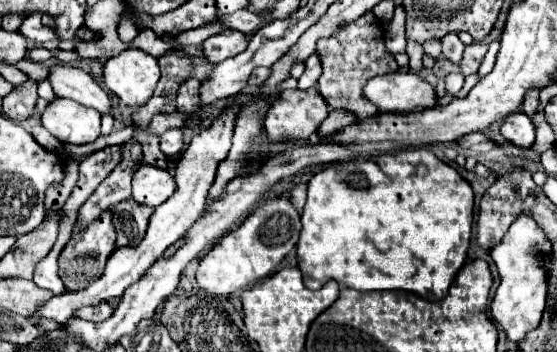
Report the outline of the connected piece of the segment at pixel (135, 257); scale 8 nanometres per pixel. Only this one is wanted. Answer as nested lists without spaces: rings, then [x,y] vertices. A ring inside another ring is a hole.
[[[232,107],[226,115],[222,115],[220,119],[214,121],[214,125],[206,131],[202,131],[200,135],[194,135],[186,147],[186,151],[182,153],[180,161],[176,163],[174,169],[174,181],[176,181],[176,191],[172,193],[172,197],[158,205],[154,215],[150,217],[150,225],[146,231],[146,237],[142,239],[142,243],[138,247],[126,247],[126,249],[116,249],[114,255],[110,257],[110,263],[106,263],[106,271],[100,279],[96,279],[92,285],[88,285],[82,291],[68,291],[62,293],[58,297],[52,297],[50,301],[46,301],[32,317],[30,321],[36,325],[40,317],[46,319],[54,319],[58,323],[66,323],[72,313],[80,307],[88,307],[88,305],[98,305],[102,301],[108,301],[112,297],[120,297],[126,287],[130,287],[130,283],[136,283],[146,269],[172,245],[176,243],[180,237],[184,237],[184,233],[190,229],[190,225],[204,213],[206,209],[206,199],[208,199],[208,191],[214,183],[216,177],[216,169],[220,165],[220,161],[226,159],[230,147],[232,147],[232,133],[234,133],[234,119],[236,119],[236,107]]]

